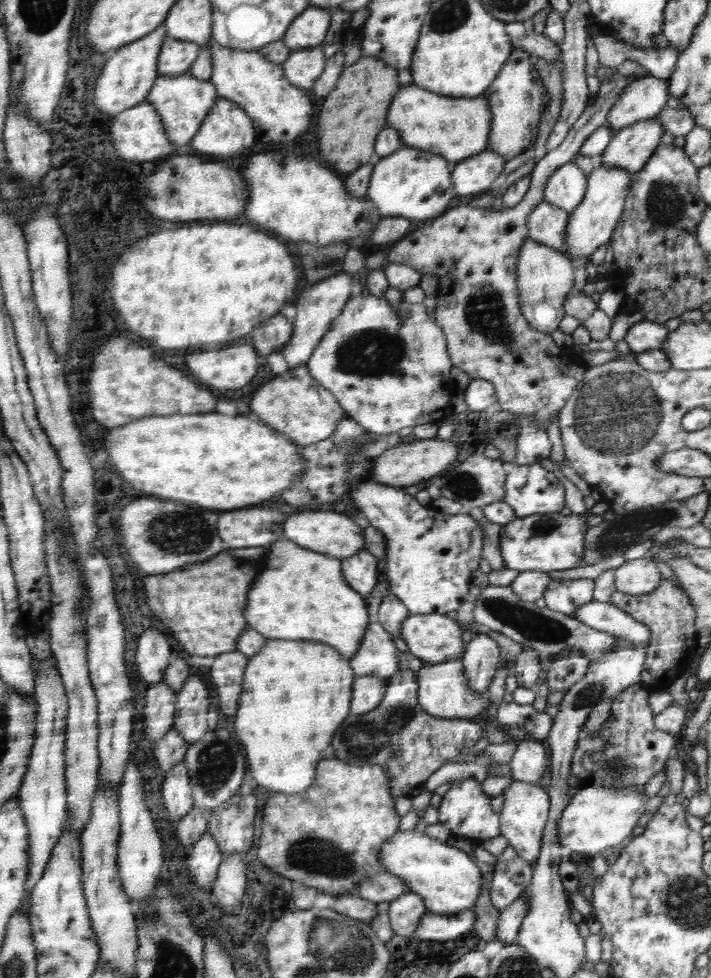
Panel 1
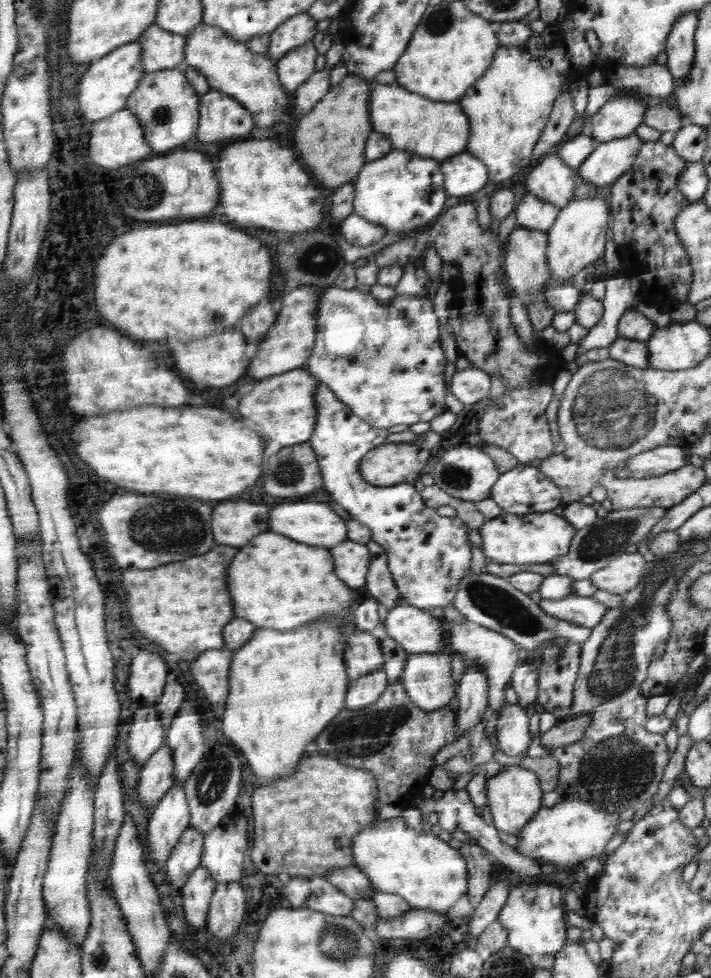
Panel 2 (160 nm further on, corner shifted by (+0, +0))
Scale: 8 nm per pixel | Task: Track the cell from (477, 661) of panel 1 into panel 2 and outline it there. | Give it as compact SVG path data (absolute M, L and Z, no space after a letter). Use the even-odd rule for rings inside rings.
M477 662L466 666L460 682L456 704L463 737L483 720L484 711L488 708L488 683Z

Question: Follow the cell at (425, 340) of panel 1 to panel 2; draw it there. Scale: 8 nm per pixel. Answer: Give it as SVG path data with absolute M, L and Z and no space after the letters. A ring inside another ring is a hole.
M334 285L322 287L322 292L318 334L313 354L304 365L318 382L329 386L354 414L378 428L428 422L447 410L444 371L449 363L441 347L440 325L431 300L396 295L386 303L379 303L370 293L362 294L356 289L345 290Z

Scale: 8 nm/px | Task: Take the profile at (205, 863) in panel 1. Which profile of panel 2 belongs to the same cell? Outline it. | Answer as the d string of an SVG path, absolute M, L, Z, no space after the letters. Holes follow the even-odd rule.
M199 865L181 888L184 916L188 926L202 930L208 925L209 904L216 892L217 881L208 867Z

